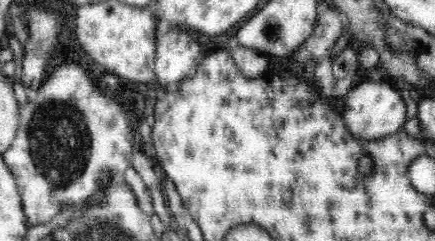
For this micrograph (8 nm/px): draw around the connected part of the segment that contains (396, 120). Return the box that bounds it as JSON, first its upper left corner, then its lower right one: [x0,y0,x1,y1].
[340,78,406,141]

